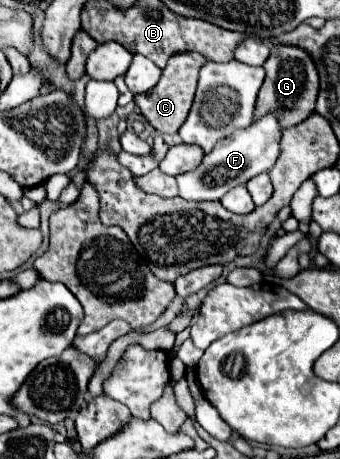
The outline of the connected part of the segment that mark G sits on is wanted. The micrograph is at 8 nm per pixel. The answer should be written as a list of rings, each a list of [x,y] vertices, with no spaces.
[[[273,46],[271,56],[263,64],[267,76],[265,82],[259,90],[257,96],[257,106],[255,106],[255,120],[259,116],[265,116],[265,112],[275,112],[279,116],[279,126],[291,128],[299,122],[303,122],[311,112],[315,112],[315,100],[319,92],[319,76],[315,70],[315,64],[311,62],[309,54],[303,52],[301,48],[295,46]]]

